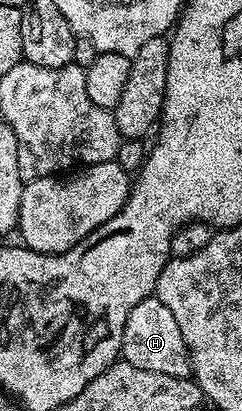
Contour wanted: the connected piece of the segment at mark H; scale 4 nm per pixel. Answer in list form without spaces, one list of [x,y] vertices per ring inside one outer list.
[[[151,294],[132,306],[132,314],[128,314],[128,322],[124,322],[120,356],[132,362],[132,366],[140,366],[140,370],[152,370],[152,374],[172,374],[172,378],[187,378],[191,375],[190,351],[184,346],[184,334],[180,334],[176,318],[172,318],[168,306],[160,302],[157,294]]]

